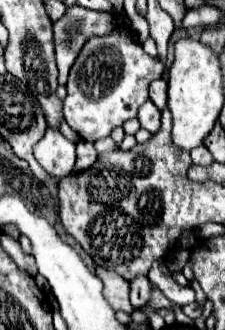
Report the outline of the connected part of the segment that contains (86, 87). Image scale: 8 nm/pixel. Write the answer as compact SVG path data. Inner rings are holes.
M116 28L108 36L92 36L82 46L68 78L68 96L64 98L64 120L80 138L96 142L110 136L116 126L136 118L138 108L148 100L148 86L160 78L164 66L158 58L148 56L132 30Z

